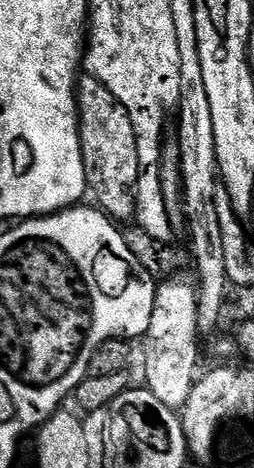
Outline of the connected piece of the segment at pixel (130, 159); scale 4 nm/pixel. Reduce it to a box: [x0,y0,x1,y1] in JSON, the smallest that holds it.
[76,76,140,224]

